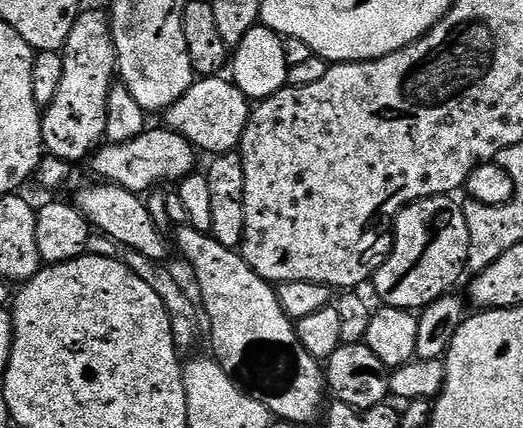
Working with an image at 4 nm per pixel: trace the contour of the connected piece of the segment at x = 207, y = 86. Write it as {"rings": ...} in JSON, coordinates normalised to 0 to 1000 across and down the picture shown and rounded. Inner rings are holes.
{"rings":[[[428,178],[382,182],[317,262],[319,301],[340,308],[375,343],[377,353],[398,357],[398,364],[440,360],[467,327],[478,273],[478,231],[451,203],[449,192]]]}

